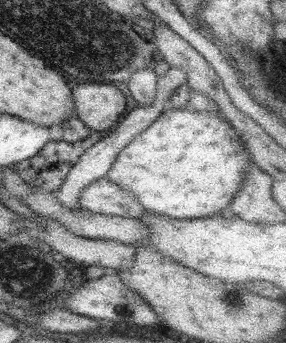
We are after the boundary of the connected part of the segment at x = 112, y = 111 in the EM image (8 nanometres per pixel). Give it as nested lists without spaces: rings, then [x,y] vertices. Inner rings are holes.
[[[85,83],[74,89],[78,118],[91,130],[104,131],[116,126],[120,115],[126,111],[126,97],[112,83]]]

